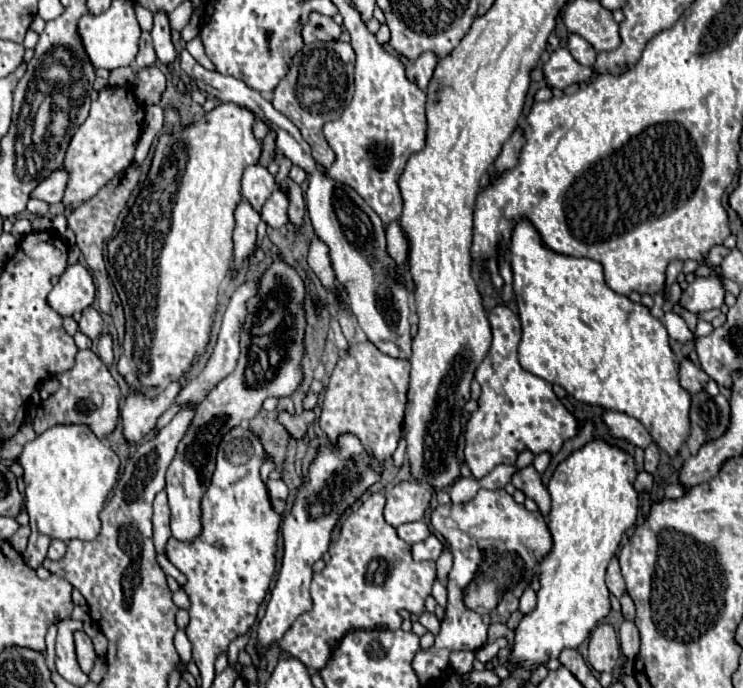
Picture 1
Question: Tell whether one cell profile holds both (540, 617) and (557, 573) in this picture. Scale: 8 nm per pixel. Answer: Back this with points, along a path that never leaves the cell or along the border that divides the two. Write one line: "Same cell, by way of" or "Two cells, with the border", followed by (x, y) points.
Same cell, by way of (546, 614)

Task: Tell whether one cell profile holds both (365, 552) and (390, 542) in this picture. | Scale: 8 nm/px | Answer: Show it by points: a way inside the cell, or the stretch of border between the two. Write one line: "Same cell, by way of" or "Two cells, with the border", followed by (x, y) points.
Same cell, by way of (379, 539), (391, 539)

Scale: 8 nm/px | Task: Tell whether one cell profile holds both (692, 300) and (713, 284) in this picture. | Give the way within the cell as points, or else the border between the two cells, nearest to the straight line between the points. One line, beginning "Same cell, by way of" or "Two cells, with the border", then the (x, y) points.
Same cell, by way of (702, 292)

